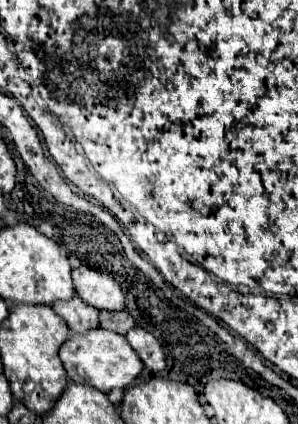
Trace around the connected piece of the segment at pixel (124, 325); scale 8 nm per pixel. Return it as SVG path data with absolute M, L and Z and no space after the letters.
M122 310L122 312L100 312L100 326L118 334L128 332L134 326L134 318Z

